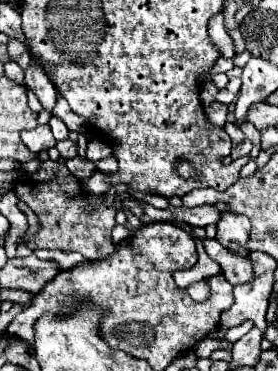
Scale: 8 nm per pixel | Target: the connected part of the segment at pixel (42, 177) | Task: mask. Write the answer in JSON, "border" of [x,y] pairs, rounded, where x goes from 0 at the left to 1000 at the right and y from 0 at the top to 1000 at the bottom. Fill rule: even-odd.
{"border":[[[158,434],[144,461],[94,472],[58,493],[58,509],[86,509],[86,542],[137,580],[144,623],[101,655],[115,677],[129,671],[216,671],[273,677],[309,698],[374,698],[410,677],[403,612],[417,606],[417,563],[353,553],[309,553],[309,526],[295,520],[288,488],[237,456],[223,434]]]}

